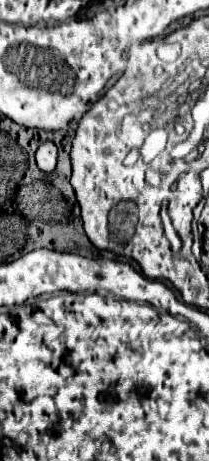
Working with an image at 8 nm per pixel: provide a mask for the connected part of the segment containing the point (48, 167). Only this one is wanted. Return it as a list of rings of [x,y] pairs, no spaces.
[[[47,141],[47,143],[41,143],[39,149],[37,149],[37,167],[43,171],[43,173],[51,173],[57,165],[57,147],[55,143]]]

